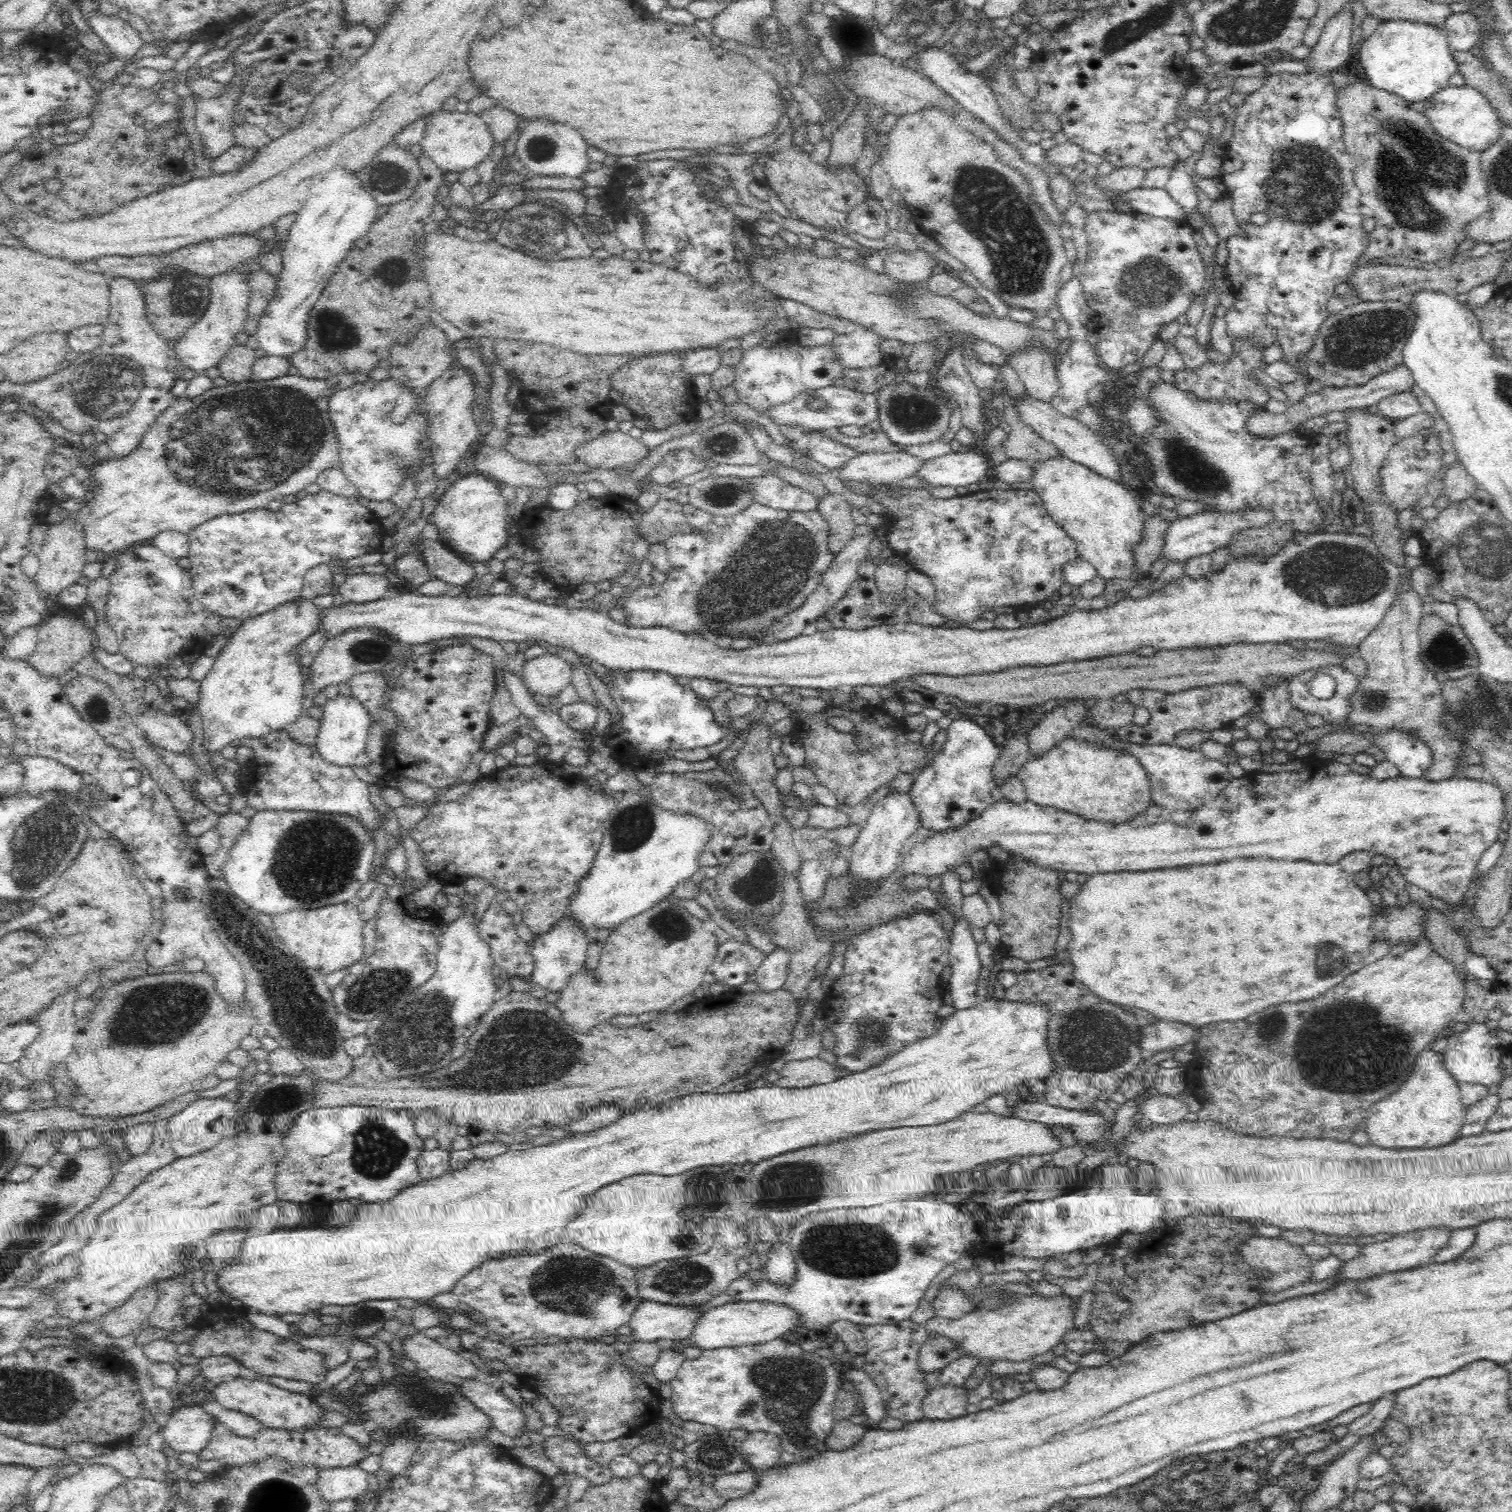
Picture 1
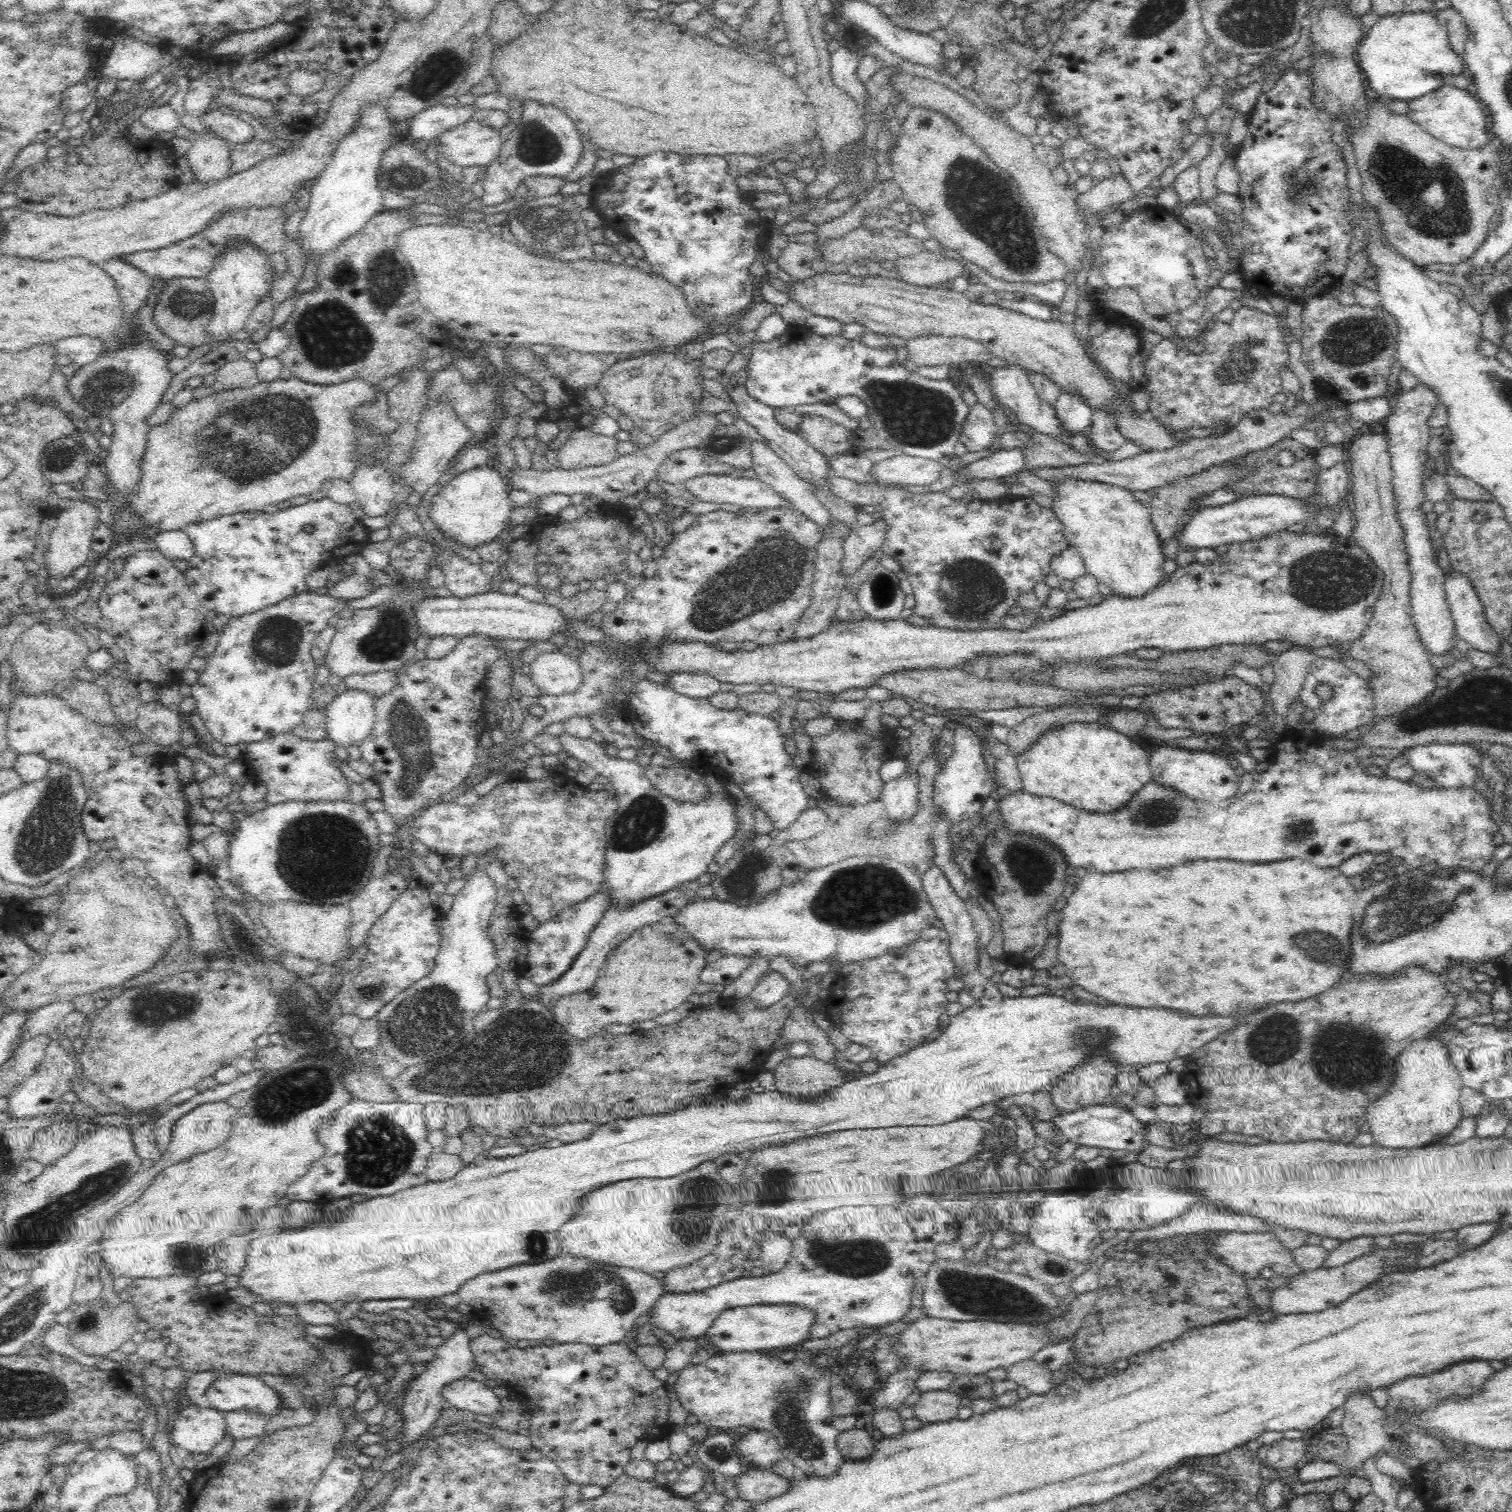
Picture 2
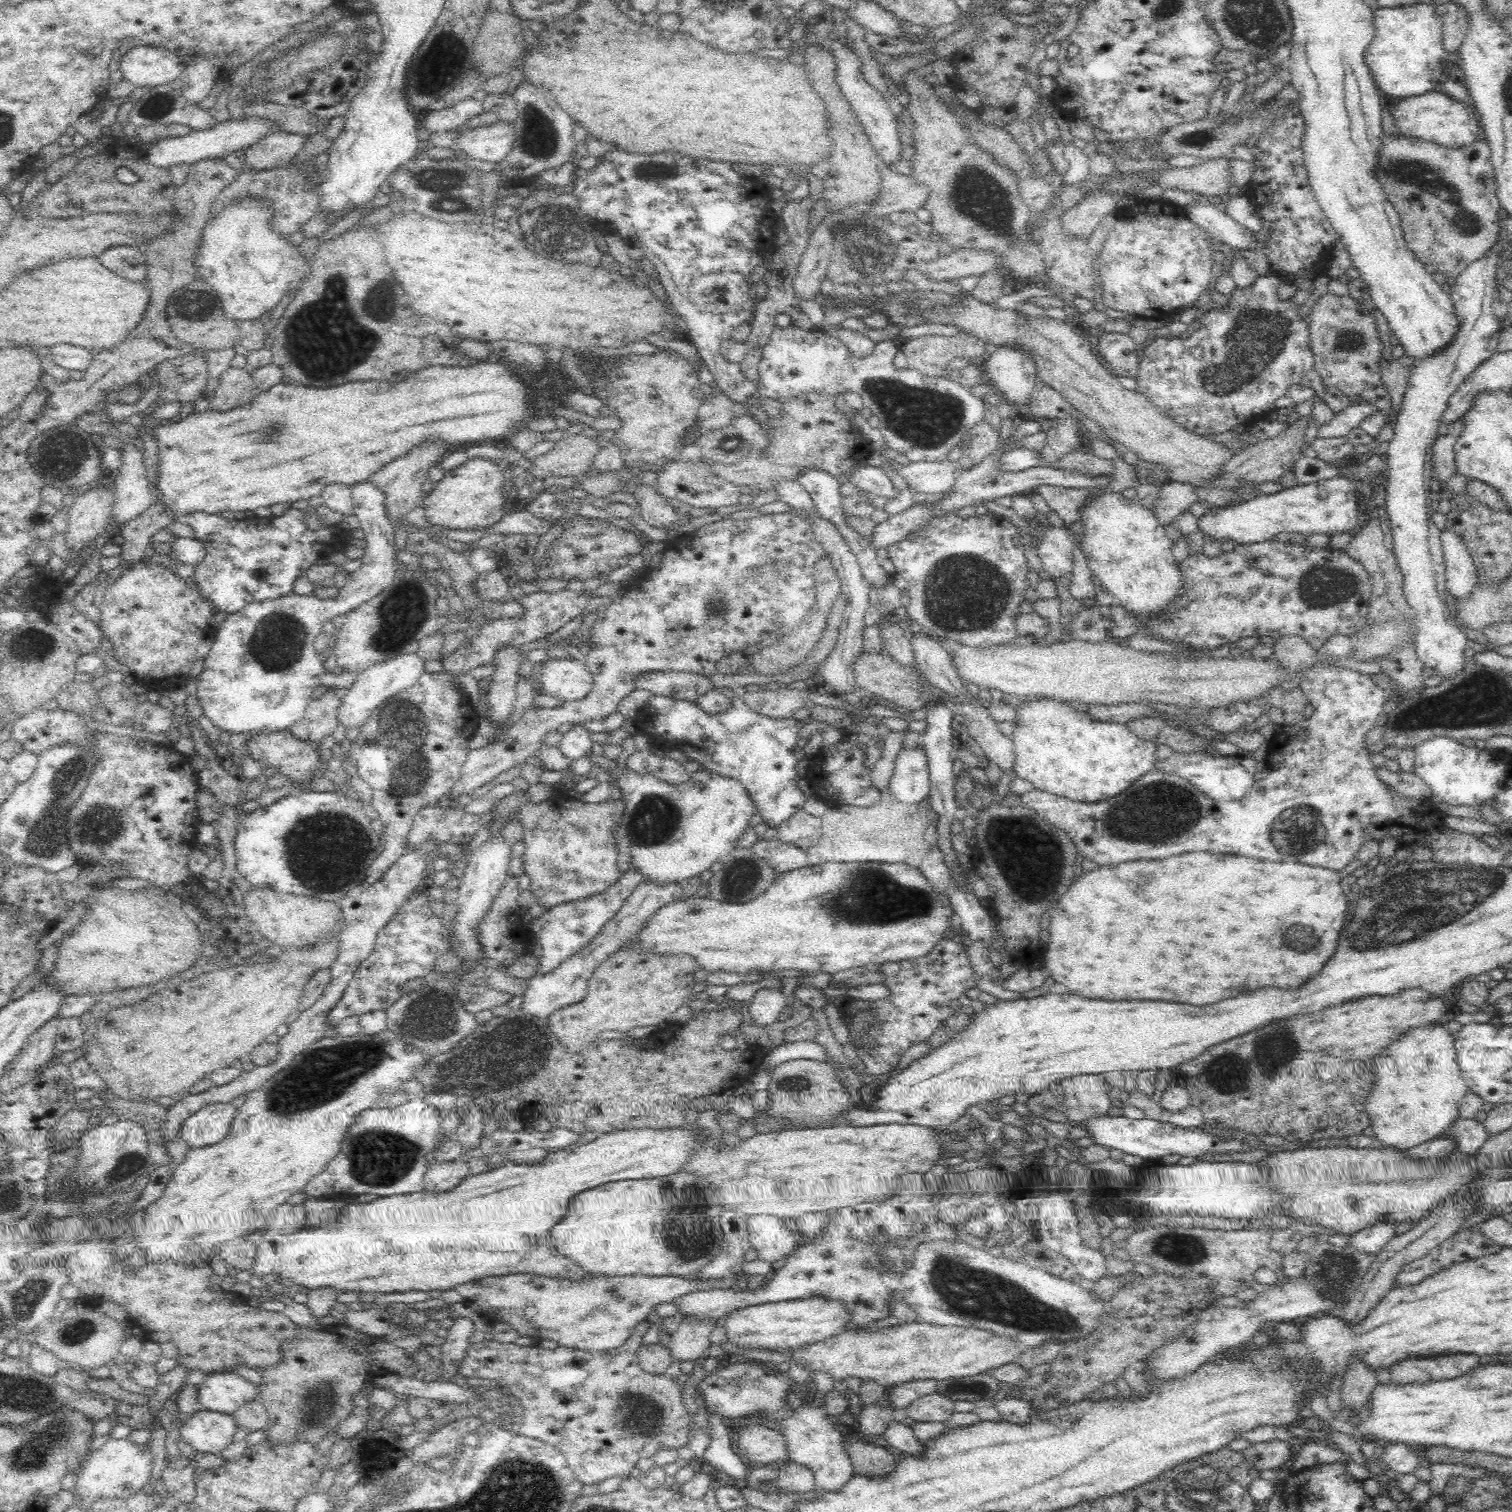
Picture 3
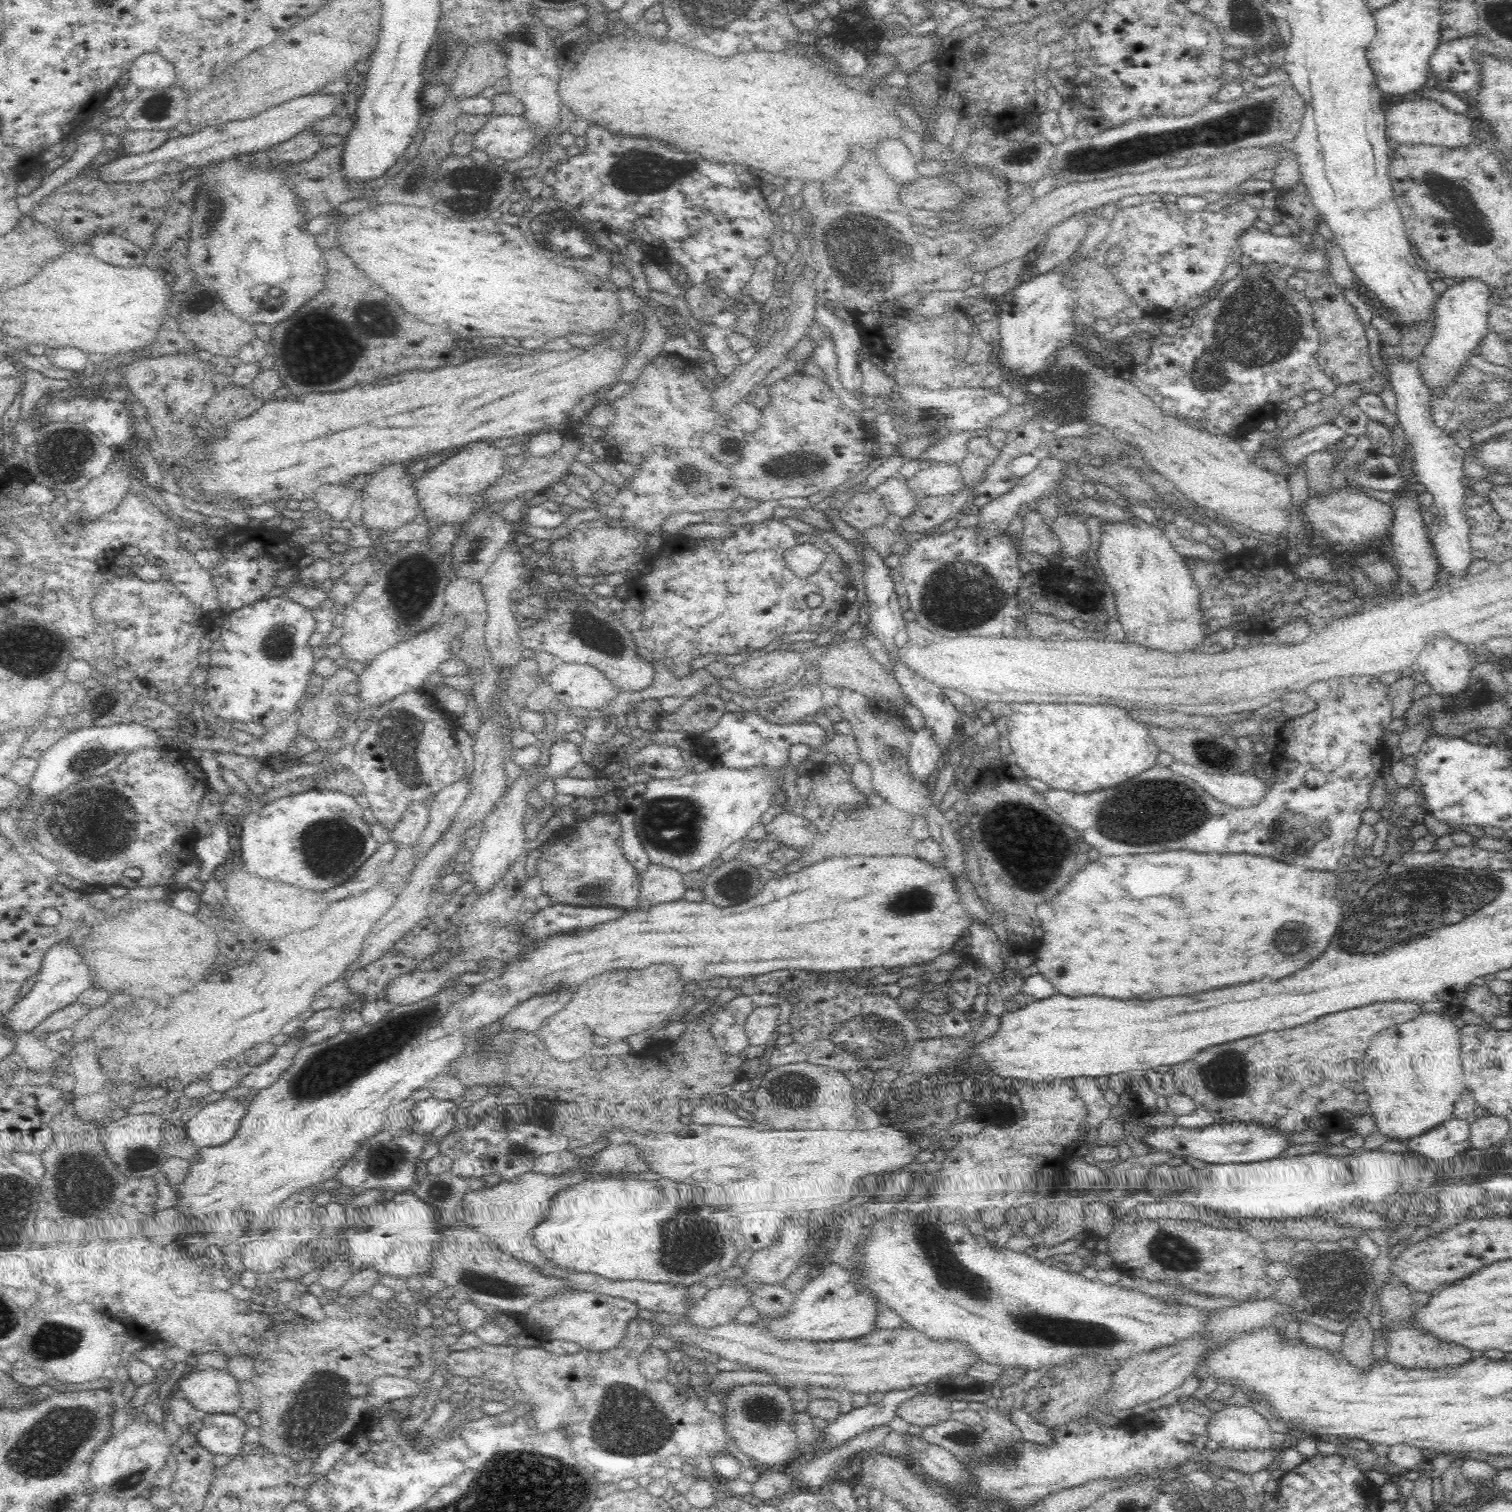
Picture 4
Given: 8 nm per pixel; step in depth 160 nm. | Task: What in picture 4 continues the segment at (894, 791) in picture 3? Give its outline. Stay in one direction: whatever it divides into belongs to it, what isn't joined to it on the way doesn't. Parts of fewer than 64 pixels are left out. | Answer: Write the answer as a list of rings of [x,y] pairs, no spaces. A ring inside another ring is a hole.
[[[923,727],[911,736],[910,756],[908,766],[918,783],[931,785],[934,777],[934,766],[942,757],[942,747],[937,744],[933,732]]]

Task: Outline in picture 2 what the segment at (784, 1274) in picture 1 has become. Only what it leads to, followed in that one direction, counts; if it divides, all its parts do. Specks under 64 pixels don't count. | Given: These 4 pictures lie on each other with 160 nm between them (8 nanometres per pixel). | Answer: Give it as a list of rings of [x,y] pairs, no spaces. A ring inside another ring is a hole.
[[[764,1230],[762,1234],[758,1234],[758,1246],[762,1250],[762,1254],[760,1253],[762,1267],[767,1272],[774,1273],[784,1268],[785,1262],[790,1258],[792,1241],[788,1240],[784,1234]]]

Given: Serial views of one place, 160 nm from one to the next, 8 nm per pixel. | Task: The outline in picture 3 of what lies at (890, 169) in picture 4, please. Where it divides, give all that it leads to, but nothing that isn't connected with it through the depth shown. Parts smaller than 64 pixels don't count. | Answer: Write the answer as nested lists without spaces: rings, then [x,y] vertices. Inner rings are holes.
[[[840,40],[829,41],[833,56],[835,57],[835,81],[841,88],[841,93],[847,99],[850,108],[855,111],[856,119],[872,143],[873,149],[882,156],[886,164],[897,164],[902,161],[901,152],[904,148],[900,140],[900,133],[897,127],[897,114],[891,111],[885,98],[865,78],[862,72],[862,61],[856,53],[844,47]]]

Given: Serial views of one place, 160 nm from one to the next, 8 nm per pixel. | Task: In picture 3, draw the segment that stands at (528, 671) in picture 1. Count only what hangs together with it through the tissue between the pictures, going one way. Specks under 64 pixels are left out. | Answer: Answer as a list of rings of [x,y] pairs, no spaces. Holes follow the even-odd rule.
[[[567,655],[546,661],[540,680],[547,695],[562,701],[584,700],[594,688],[594,677],[582,659],[575,660]]]

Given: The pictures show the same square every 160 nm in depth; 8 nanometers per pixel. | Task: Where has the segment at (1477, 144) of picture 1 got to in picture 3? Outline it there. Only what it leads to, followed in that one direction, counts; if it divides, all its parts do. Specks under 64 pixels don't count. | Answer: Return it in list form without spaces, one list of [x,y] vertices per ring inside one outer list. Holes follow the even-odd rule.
[[[1428,91],[1408,97],[1408,100],[1400,100],[1390,114],[1401,136],[1422,139],[1444,148],[1459,149],[1482,138],[1482,126],[1474,116],[1474,108],[1464,102],[1456,102],[1439,91]]]

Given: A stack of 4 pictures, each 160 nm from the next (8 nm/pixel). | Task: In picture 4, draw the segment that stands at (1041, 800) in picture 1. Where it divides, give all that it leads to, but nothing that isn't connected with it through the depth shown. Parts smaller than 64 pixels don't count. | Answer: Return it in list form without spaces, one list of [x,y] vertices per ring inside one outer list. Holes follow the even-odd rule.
[[[1014,704],[1007,728],[1012,747],[1012,761],[1016,762],[1026,777],[1038,778],[1051,789],[1068,792],[1094,792],[1132,778],[1156,766],[1158,746],[1149,735],[1148,727],[1136,724],[1126,710],[1116,706],[1088,706],[1088,704]]]

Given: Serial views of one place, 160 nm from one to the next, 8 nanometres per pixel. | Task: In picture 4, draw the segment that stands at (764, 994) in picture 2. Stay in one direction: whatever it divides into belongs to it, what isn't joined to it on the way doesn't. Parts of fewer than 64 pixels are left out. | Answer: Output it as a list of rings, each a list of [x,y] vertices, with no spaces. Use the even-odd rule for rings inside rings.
[[[778,1005],[769,1007],[756,1006],[744,1025],[744,1033],[746,1033],[750,1046],[762,1046],[768,1040],[776,1037],[774,1028],[781,1022],[776,1020],[776,1018],[780,1018],[778,1011]]]

